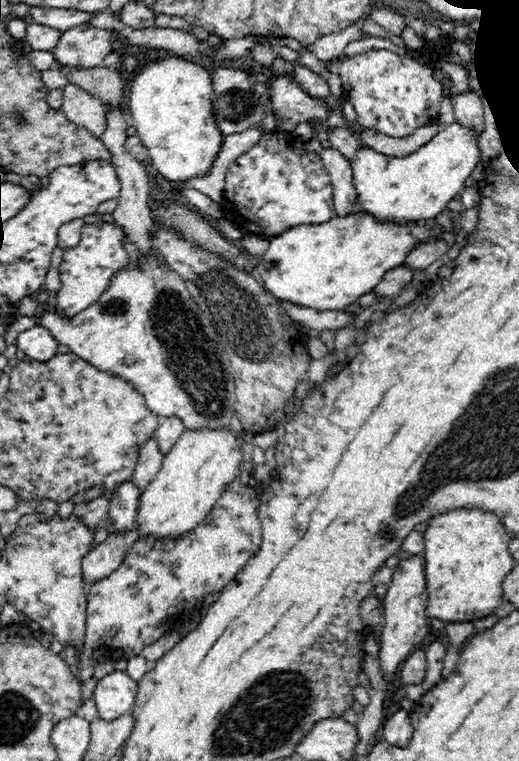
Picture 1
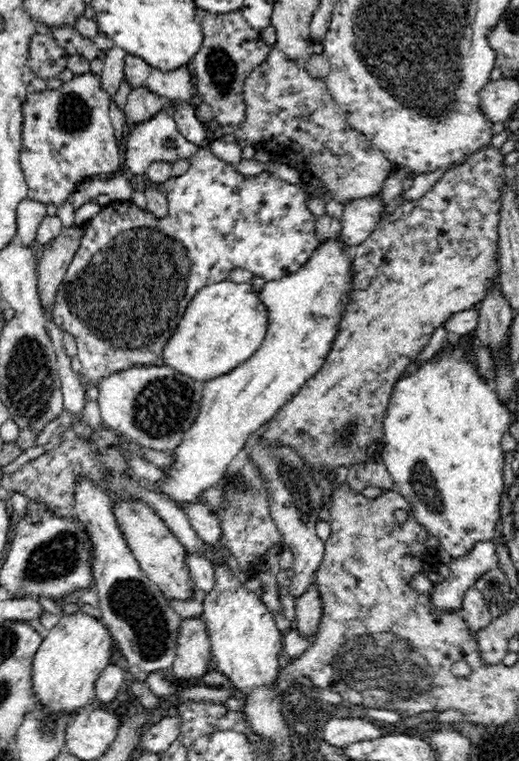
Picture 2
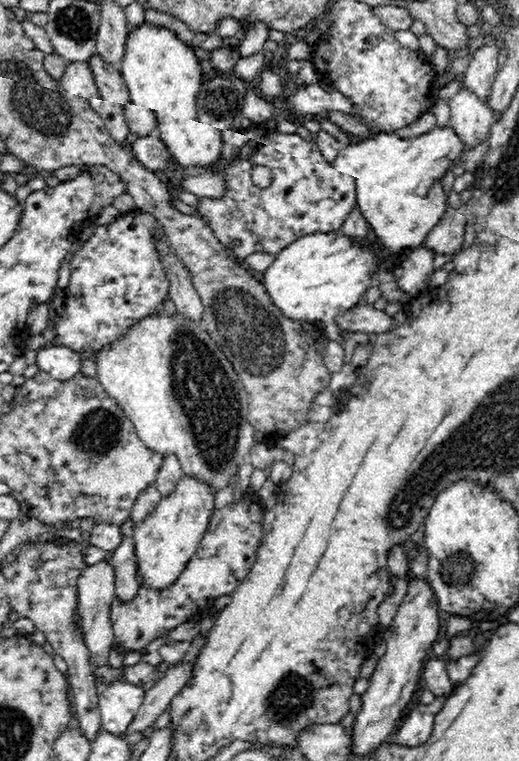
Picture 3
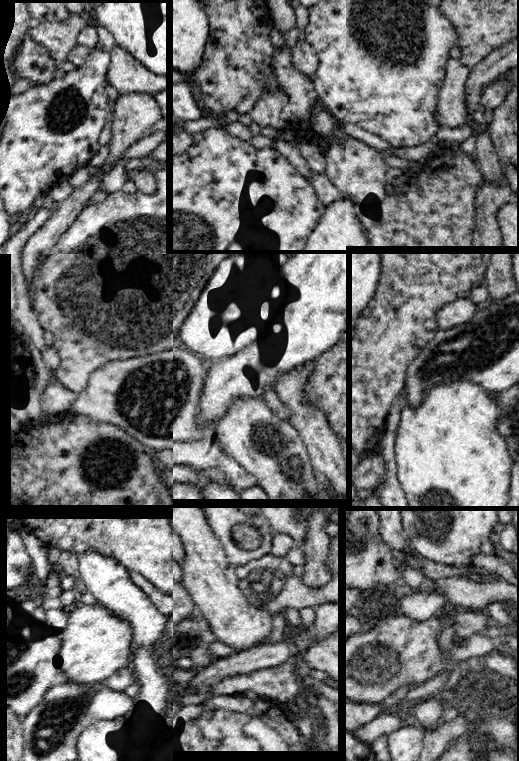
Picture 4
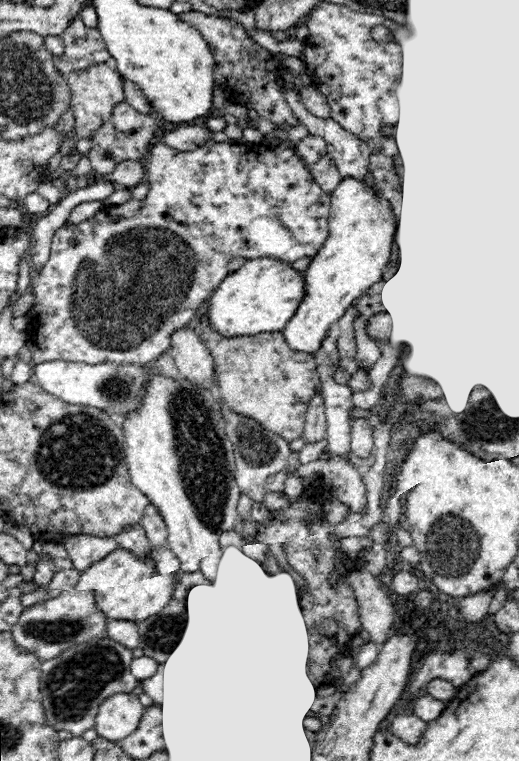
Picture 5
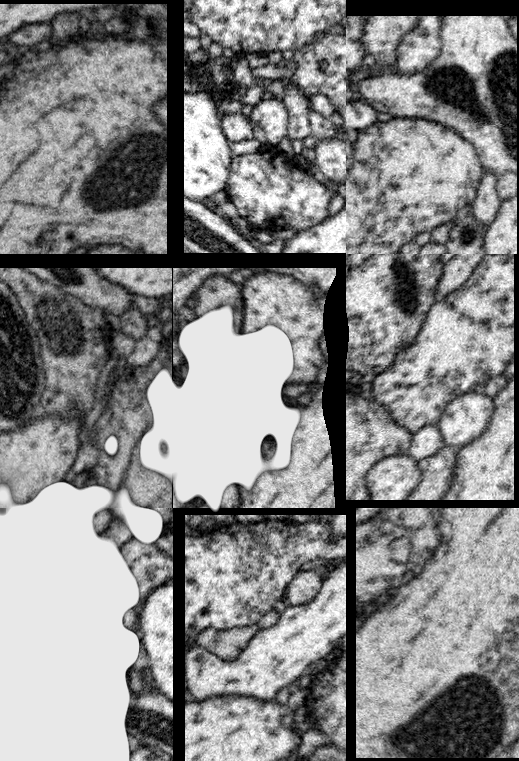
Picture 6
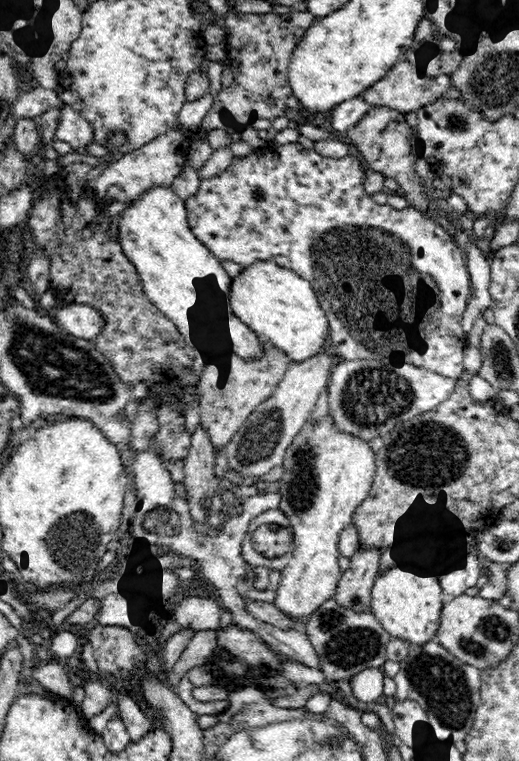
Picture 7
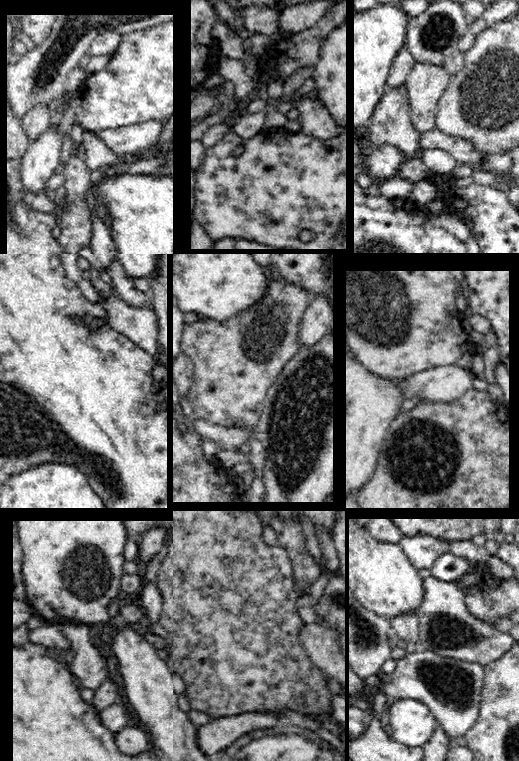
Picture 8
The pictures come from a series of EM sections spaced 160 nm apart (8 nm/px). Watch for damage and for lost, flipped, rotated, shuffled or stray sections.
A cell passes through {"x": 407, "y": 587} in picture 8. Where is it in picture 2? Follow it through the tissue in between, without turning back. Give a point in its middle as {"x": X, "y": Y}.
{"x": 73, "y": 654}

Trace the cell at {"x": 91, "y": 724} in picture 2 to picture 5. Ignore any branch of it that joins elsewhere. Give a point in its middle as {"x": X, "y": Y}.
{"x": 121, "y": 714}

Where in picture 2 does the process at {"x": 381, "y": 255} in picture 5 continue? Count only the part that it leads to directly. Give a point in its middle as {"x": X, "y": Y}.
{"x": 305, "y": 308}

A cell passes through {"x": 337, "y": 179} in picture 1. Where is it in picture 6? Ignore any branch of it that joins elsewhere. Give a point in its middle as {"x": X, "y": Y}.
{"x": 334, "y": 157}

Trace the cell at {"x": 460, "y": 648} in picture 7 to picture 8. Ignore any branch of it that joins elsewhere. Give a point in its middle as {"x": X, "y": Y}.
{"x": 445, "y": 628}

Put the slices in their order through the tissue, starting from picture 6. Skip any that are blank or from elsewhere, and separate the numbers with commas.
6, 1, 3, 8, 5, 7, 4, 2

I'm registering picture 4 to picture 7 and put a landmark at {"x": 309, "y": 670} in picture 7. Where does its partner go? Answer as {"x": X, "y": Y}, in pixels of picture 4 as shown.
{"x": 217, "y": 657}

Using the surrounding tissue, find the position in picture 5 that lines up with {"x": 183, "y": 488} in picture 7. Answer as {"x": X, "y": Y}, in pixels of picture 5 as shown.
{"x": 330, "y": 496}

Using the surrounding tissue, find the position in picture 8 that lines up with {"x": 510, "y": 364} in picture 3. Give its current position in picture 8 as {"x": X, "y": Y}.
{"x": 13, "y": 360}

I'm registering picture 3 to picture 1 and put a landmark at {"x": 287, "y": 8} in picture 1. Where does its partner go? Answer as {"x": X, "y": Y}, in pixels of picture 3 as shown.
{"x": 264, "y": 2}

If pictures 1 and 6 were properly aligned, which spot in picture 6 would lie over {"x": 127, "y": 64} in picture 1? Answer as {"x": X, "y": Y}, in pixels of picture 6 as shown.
{"x": 136, "y": 556}

